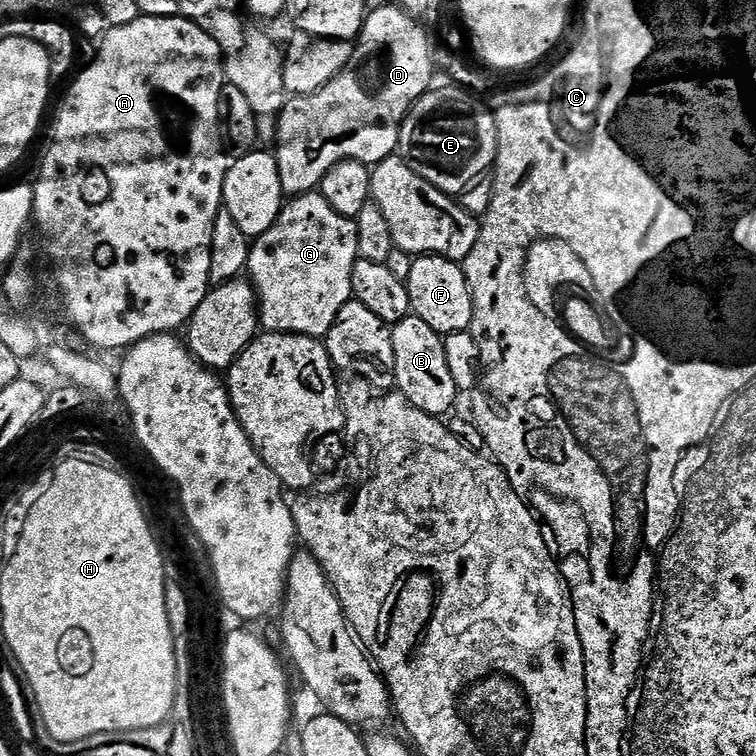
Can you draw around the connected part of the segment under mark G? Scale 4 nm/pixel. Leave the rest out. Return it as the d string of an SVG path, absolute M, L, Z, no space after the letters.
M316 190L306 193L304 196L291 197L284 207L281 208L280 217L274 222L274 226L270 226L270 230L266 230L266 234L255 237L248 254L246 272L250 277L252 287L256 289L259 327L264 332L285 332L286 334L294 334L295 336L315 336L317 338L327 337L328 331L331 330L338 318L338 310L342 310L342 306L346 306L346 302L353 299L351 274L359 259L361 257L359 252L358 224L353 217L338 214L338 210L334 210L334 206L330 206L330 202L326 202L326 198Z

